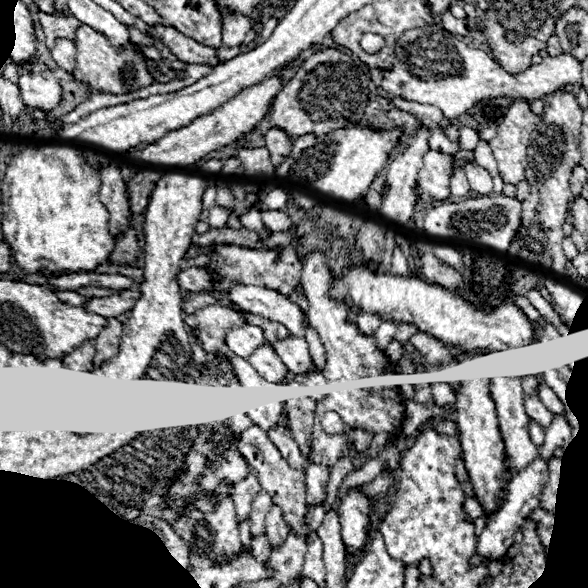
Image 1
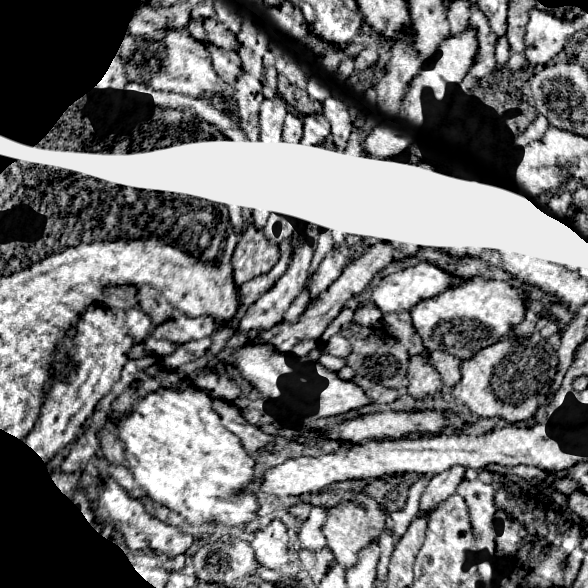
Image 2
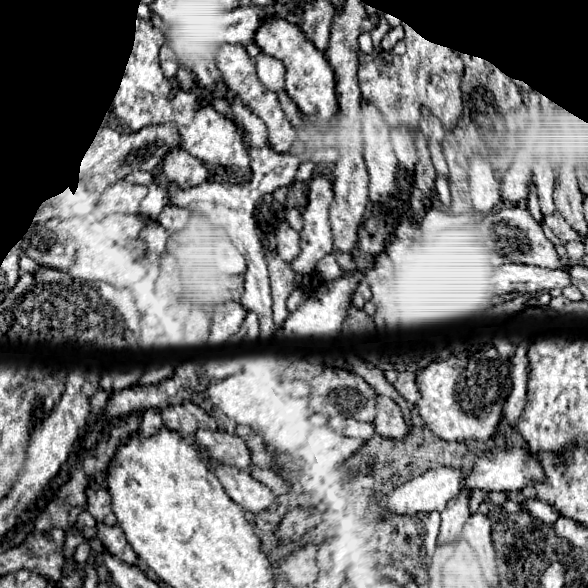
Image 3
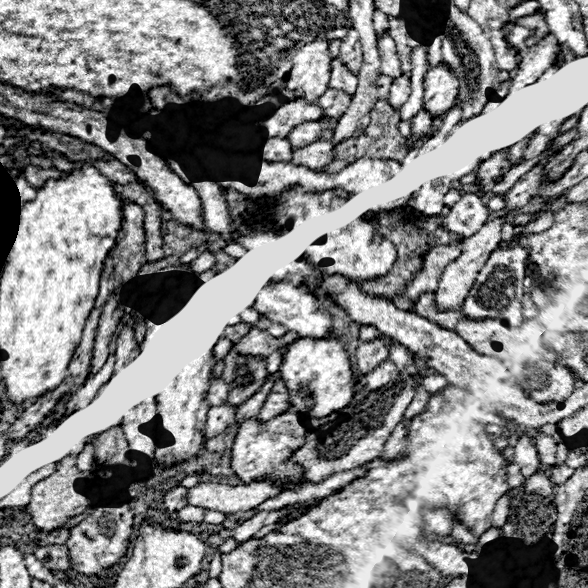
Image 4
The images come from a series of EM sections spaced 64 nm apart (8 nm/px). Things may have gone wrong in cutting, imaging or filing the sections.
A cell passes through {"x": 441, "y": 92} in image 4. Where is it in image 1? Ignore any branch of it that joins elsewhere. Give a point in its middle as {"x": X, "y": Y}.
{"x": 354, "y": 515}

